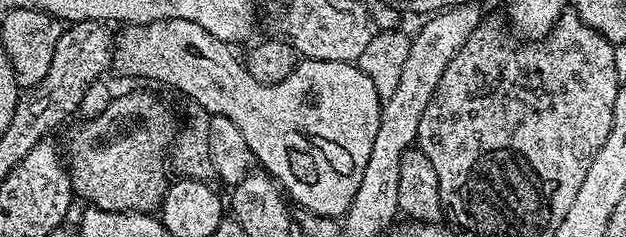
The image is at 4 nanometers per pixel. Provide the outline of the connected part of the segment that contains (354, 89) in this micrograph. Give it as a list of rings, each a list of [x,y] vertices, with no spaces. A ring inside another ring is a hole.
[[[182,18],[173,20],[155,20],[149,24],[130,24],[119,29],[118,35],[114,40],[112,49],[112,68],[120,71],[124,76],[141,76],[144,80],[157,80],[160,84],[169,84],[172,88],[177,88],[184,96],[189,96],[199,107],[212,116],[225,116],[242,130],[242,138],[246,138],[246,146],[250,146],[253,157],[258,161],[259,167],[267,172],[281,189],[290,197],[293,205],[301,204],[299,207],[306,212],[313,212],[316,216],[330,216],[333,218],[343,217],[352,204],[354,194],[358,194],[358,186],[362,186],[362,174],[366,174],[366,162],[370,162],[370,150],[374,146],[374,138],[378,134],[380,125],[380,112],[382,109],[382,98],[374,86],[374,82],[365,72],[355,63],[347,64],[346,62],[326,62],[325,60],[306,60],[301,59],[295,65],[288,75],[280,80],[277,84],[267,82],[260,84],[248,73],[248,69],[232,53],[233,45],[226,40],[214,38],[210,30],[202,30],[198,22],[186,22]]]

